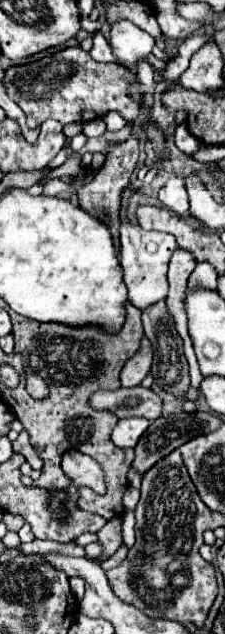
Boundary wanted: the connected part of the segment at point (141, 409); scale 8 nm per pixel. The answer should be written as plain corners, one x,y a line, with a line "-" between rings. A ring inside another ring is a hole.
143,386
133,388
117,388
117,390
97,390
89,404
93,410
109,410
117,418
133,418
141,416
147,420
155,420
161,416
161,398

